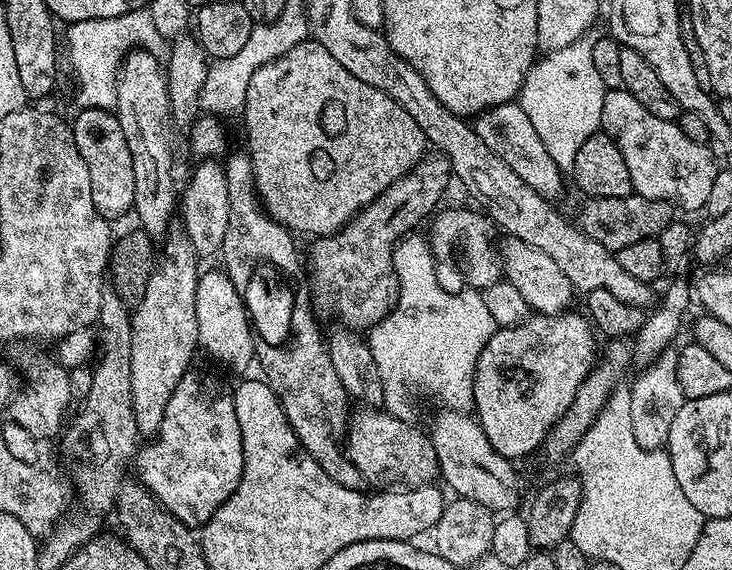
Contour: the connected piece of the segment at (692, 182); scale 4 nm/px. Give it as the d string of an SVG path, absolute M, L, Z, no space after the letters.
M613 88L604 93L602 128L618 146L618 150L622 150L622 158L626 158L626 170L630 170L630 182L635 195L665 200L680 210L683 208L703 209L707 205L714 175L712 160L710 157L704 156L703 147L690 142L690 138L686 138L686 134L682 134L679 123L663 120L650 114L650 110L646 110L646 106L642 106L642 102L638 102L638 98L634 98L623 88Z

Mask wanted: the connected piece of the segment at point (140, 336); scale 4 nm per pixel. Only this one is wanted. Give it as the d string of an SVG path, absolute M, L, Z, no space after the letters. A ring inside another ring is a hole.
M183 235L174 236L162 248L163 259L153 271L146 294L142 294L142 302L132 312L130 390L136 431L141 437L146 436L144 438L156 436L171 394L179 380L190 371L191 364L188 363L198 352L198 321L195 317L198 253ZM164 256L168 260L164 260Z

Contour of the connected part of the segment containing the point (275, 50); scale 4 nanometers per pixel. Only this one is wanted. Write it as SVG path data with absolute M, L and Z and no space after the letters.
M256 26L253 27L250 39L234 58L217 60L208 69L208 76L200 88L200 103L205 109L229 108L230 111L239 113L246 102L246 90L250 90L250 78L254 78L254 72L266 62L277 60L286 50L290 50L295 44L301 44L309 39L310 32L304 28L276 28L280 26Z

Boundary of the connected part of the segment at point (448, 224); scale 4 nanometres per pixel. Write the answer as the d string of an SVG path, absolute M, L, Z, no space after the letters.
M448 208L437 211L431 217L432 229L426 232L426 239L432 245L432 254L437 261L452 260L454 267L460 271L467 287L483 290L502 279L502 261L498 244L492 241L494 225L483 211L471 212L468 208Z

